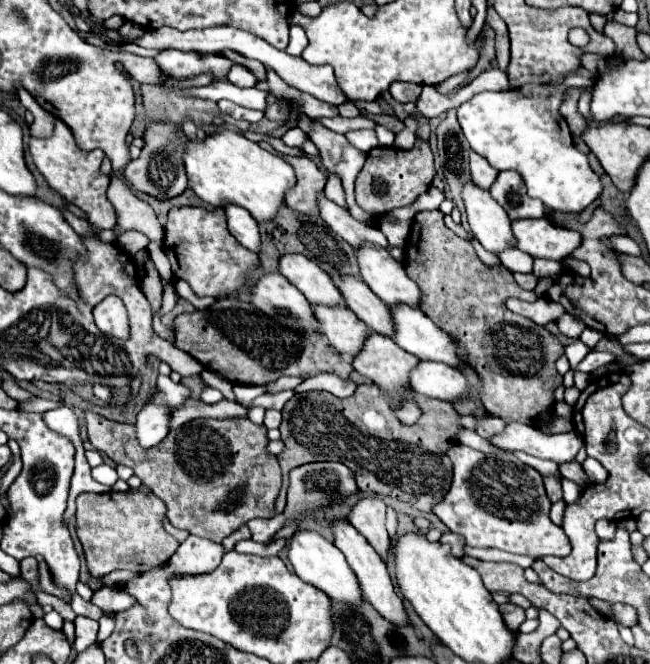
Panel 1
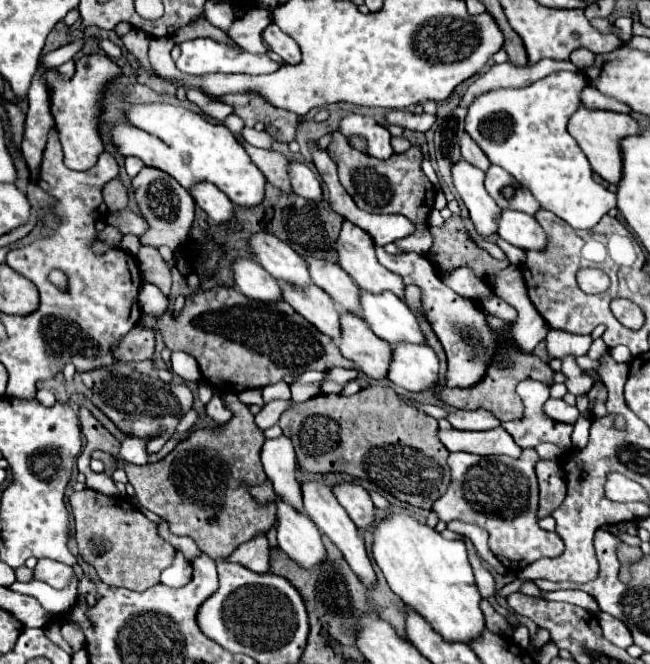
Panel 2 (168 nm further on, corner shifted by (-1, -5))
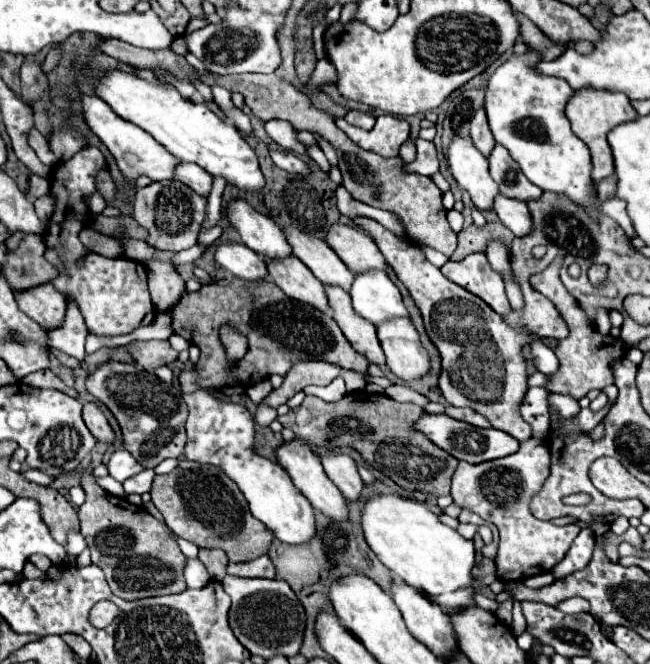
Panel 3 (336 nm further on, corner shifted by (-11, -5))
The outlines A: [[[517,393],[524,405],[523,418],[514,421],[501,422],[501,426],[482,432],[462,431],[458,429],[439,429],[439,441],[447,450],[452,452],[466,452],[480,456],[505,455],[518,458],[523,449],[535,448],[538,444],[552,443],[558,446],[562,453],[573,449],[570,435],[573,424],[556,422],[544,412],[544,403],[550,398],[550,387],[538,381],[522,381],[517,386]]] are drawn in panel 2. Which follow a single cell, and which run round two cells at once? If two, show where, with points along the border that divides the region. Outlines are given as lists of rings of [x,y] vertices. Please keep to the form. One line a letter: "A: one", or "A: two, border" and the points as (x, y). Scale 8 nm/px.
A: two, border (500, 426), (511, 437), (522, 449)

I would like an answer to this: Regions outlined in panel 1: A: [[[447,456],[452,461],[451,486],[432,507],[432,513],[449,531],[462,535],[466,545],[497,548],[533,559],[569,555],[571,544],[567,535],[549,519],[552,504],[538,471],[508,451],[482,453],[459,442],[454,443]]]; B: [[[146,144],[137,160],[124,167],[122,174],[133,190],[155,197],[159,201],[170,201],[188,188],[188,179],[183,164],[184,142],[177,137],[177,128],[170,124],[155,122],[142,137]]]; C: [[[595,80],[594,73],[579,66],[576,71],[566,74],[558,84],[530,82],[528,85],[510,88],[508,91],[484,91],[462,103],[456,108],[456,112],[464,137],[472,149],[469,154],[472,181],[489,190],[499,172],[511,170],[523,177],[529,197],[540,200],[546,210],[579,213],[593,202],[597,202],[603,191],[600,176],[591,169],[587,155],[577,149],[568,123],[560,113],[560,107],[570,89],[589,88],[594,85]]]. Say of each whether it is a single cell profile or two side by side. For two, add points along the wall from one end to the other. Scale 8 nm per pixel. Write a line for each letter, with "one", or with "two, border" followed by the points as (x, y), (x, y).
A: one
B: one
C: two, border (472, 151), (478, 152), (494, 168), (500, 171)

